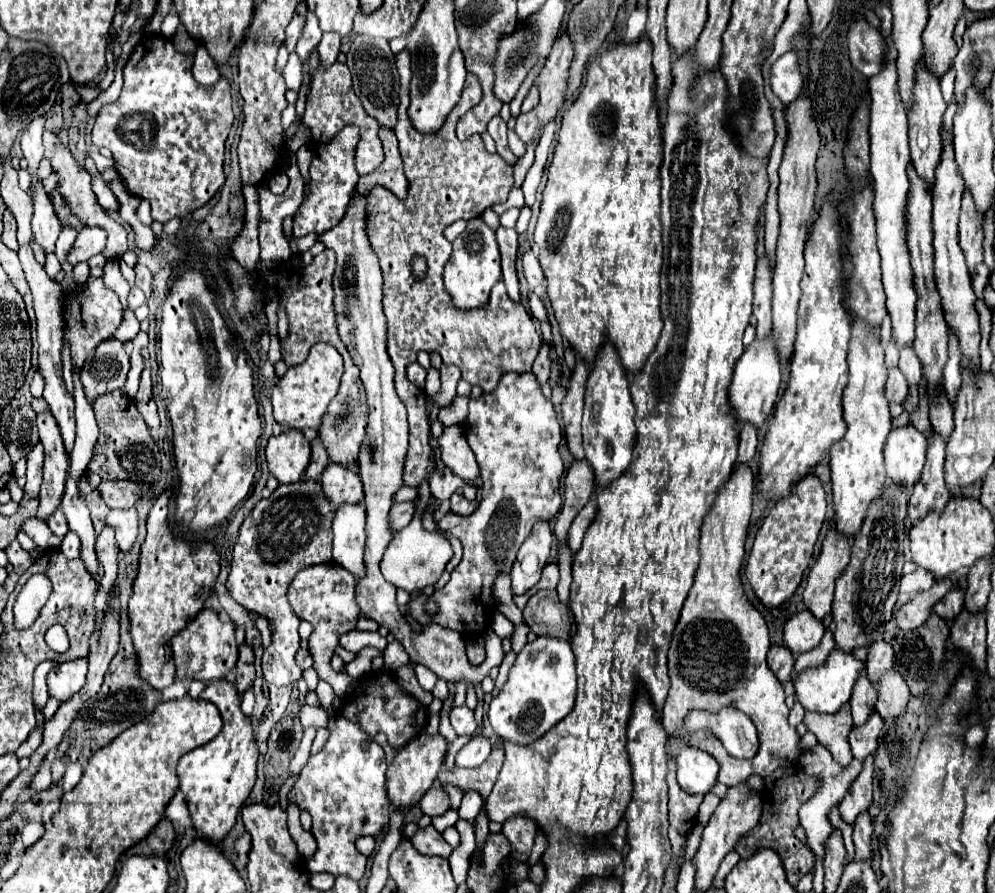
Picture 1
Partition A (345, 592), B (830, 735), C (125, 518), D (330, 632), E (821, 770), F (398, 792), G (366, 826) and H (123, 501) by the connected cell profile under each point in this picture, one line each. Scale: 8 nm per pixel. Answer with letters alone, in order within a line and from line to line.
A D
B
C
E
F
G
H

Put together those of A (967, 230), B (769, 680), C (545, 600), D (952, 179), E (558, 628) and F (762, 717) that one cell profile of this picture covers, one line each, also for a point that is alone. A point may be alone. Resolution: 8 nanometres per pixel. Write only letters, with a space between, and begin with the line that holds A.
A
B F
C E
D

